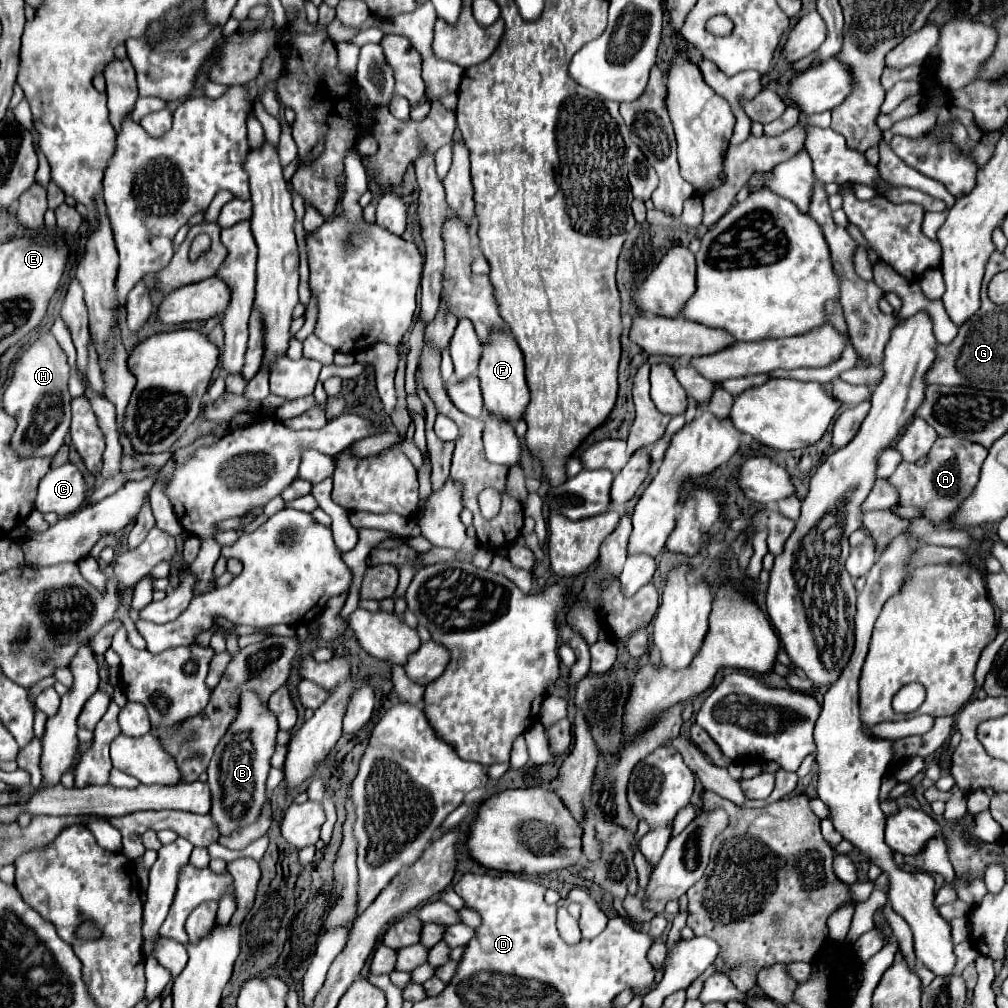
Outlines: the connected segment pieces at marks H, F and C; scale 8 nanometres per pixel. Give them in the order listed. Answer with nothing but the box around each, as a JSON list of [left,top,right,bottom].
[[3,336,71,458],[479,334,531,422],[35,462,87,516]]

